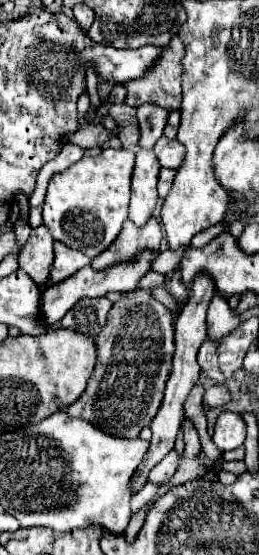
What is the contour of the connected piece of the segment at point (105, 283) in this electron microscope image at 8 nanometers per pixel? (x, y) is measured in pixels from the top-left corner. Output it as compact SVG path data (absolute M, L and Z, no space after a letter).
M144 250L140 254L140 258L136 258L136 262L128 262L124 266L112 266L112 270L104 270L104 272L94 272L90 266L86 266L84 270L76 272L72 278L60 282L60 284L50 284L46 290L42 290L42 308L40 308L40 322L44 322L46 326L54 326L56 322L60 322L60 318L80 300L80 298L96 298L96 296L106 296L110 292L130 292L138 286L140 278L150 270L152 260L158 256L158 252L150 252Z

